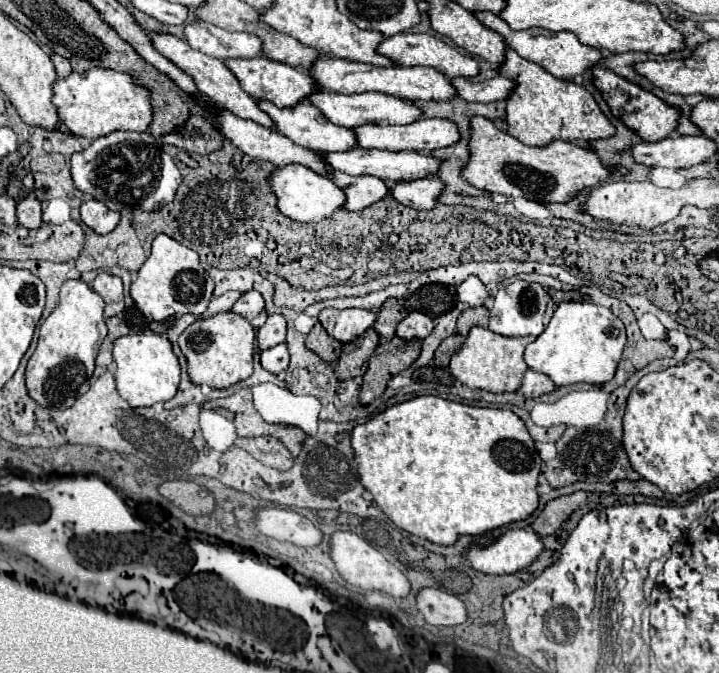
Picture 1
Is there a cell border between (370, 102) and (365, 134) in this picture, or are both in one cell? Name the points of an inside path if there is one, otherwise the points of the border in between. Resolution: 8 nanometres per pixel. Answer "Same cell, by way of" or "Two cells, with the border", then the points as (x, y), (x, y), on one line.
Two cells, with the border (352, 129), (353, 127), (358, 127), (359, 125), (366, 124), (382, 126), (408, 125), (413, 123), (413, 121), (419, 120), (422, 116)

